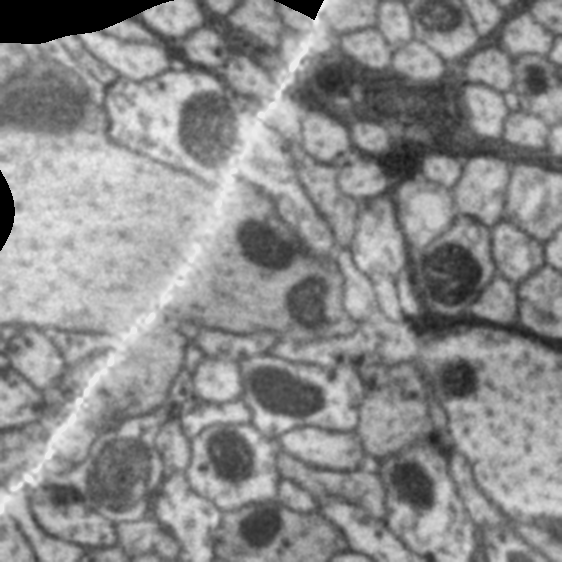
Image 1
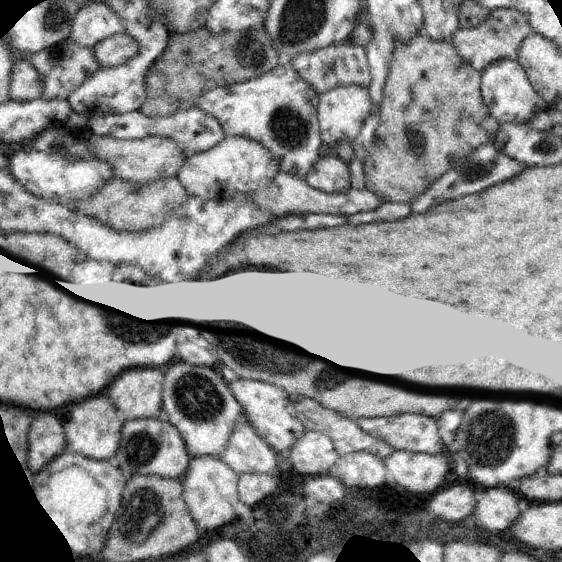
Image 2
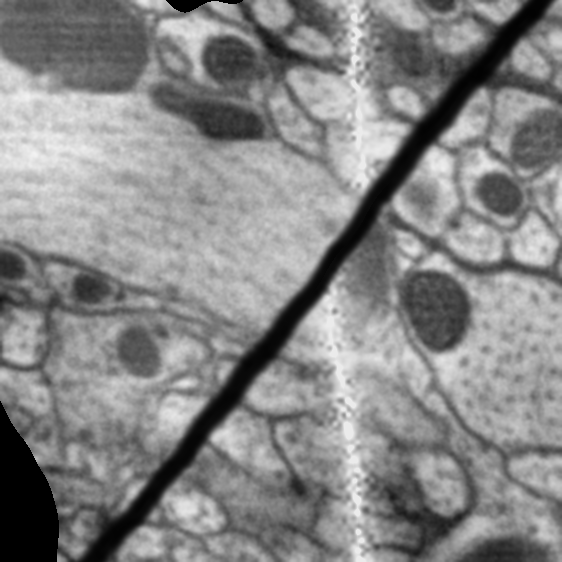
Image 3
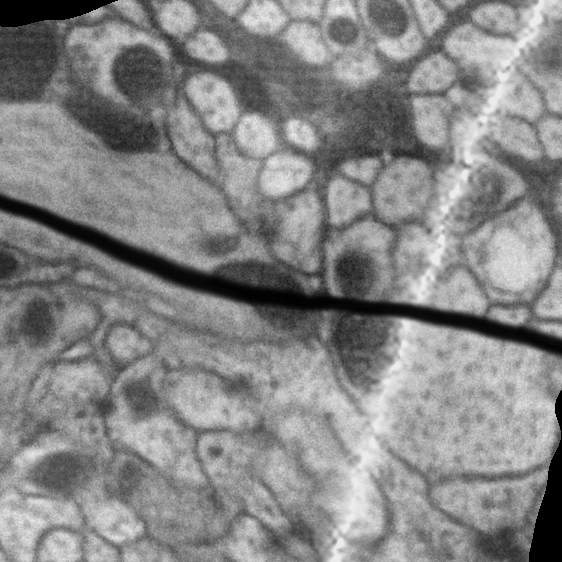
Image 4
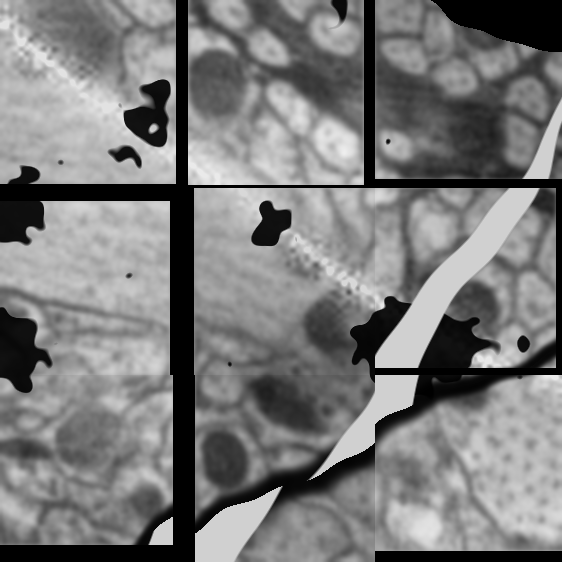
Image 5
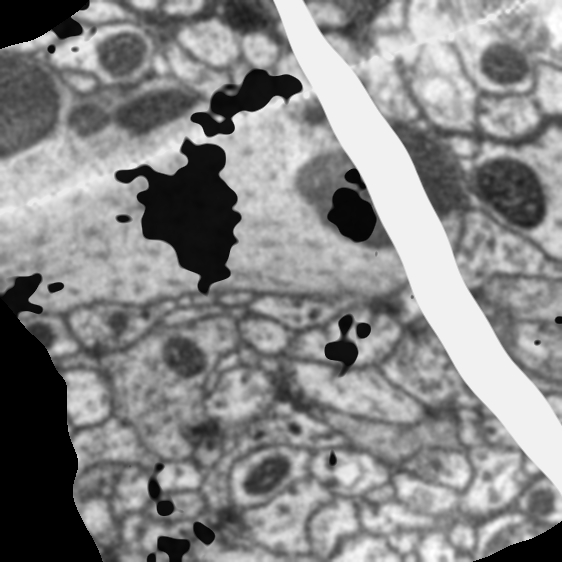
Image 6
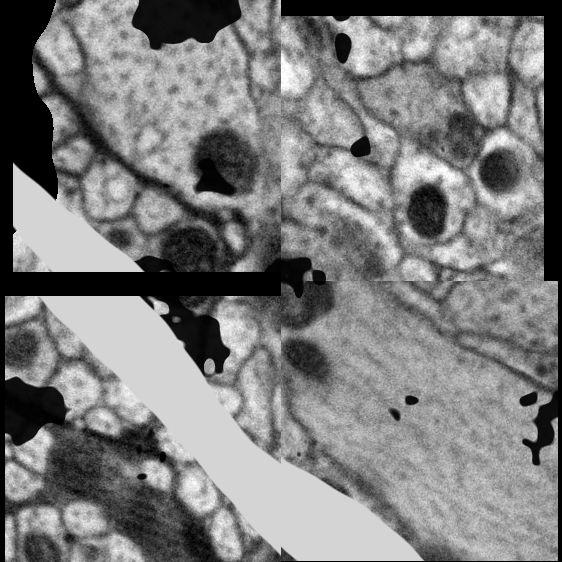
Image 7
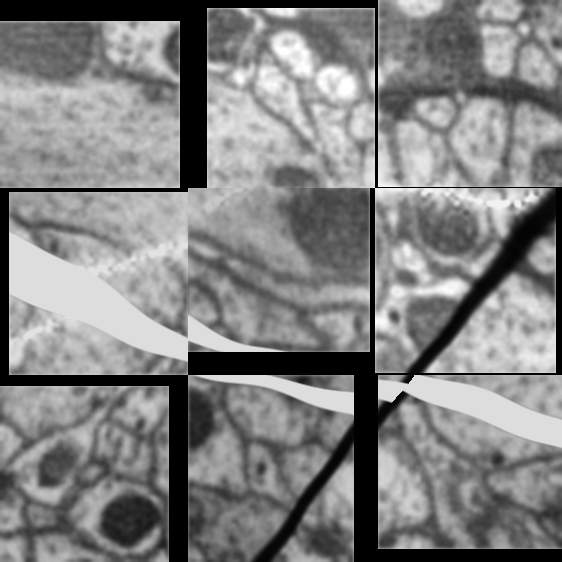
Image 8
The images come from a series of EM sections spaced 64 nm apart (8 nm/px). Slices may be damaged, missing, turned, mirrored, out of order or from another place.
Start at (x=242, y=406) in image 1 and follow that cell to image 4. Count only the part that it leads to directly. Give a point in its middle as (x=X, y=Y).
(x=79, y=382)

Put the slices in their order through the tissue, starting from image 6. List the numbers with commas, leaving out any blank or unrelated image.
6, 3, 4, 2, 8, 7, 5, 1

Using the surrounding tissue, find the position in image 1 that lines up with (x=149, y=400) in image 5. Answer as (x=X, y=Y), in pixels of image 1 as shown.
(x=170, y=427)

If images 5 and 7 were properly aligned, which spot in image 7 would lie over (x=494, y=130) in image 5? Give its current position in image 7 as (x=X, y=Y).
(x=59, y=464)

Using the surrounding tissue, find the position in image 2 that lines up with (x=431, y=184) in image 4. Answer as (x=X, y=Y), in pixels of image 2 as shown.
(x=194, y=514)

